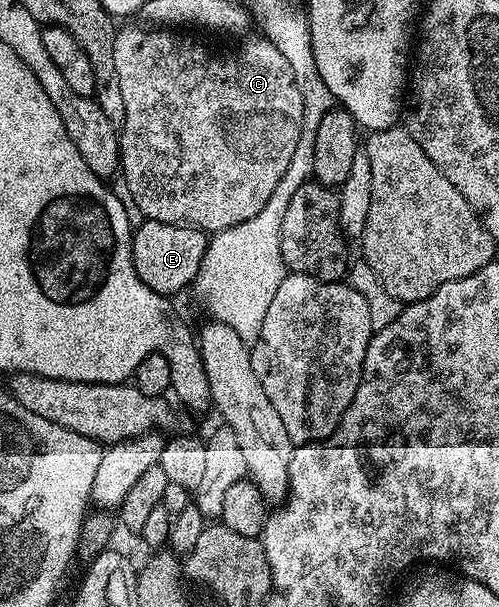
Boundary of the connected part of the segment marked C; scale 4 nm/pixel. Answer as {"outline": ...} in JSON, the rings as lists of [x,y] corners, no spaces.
{"outline":[[[139,27],[116,30],[113,45],[113,61],[117,65],[117,77],[121,80],[121,94],[125,100],[125,121],[119,131],[119,165],[121,180],[135,202],[134,210],[144,219],[172,223],[178,227],[196,227],[208,233],[224,231],[233,225],[241,225],[241,221],[249,221],[249,217],[257,217],[257,213],[265,209],[269,197],[273,197],[277,181],[281,181],[285,169],[289,169],[289,160],[293,158],[293,149],[297,149],[297,137],[301,137],[303,128],[301,89],[297,89],[289,61],[285,61],[277,45],[273,45],[266,37],[247,39],[228,55],[214,55],[207,51],[205,44],[194,43],[187,35],[178,35],[175,32],[178,30],[151,30],[155,31],[142,31]]]}

